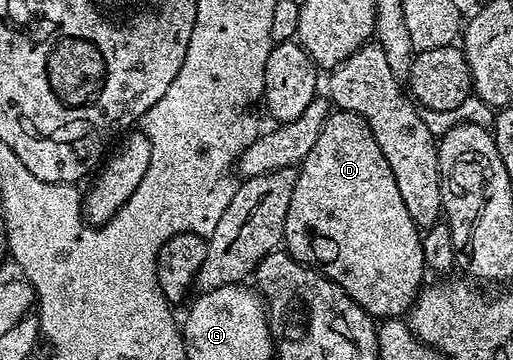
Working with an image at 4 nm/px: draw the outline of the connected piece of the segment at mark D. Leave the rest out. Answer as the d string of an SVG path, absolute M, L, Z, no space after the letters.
M333 110L324 123L318 141L314 141L314 149L310 149L304 162L299 164L294 185L294 197L290 197L290 213L286 213L283 246L292 258L297 259L300 263L305 263L308 267L313 267L314 270L323 273L330 281L337 283L366 314L377 320L404 317L411 312L417 295L425 286L426 264L422 231L410 217L410 209L406 209L406 201L402 201L402 193L398 193L398 181L394 181L394 173L390 169L390 165L386 161L386 157L382 157L382 149L378 145L378 141L374 141L374 133L370 133L370 125L366 125L366 121L358 113Z

